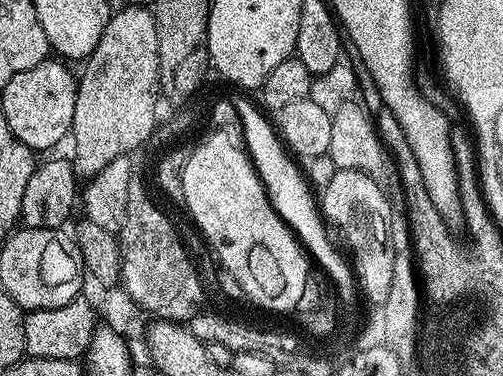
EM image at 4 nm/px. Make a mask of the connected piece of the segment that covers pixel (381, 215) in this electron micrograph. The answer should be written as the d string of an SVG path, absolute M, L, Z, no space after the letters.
M341 168L336 169L320 194L322 194L319 196L320 213L333 228L335 226L341 232L344 242L351 250L350 257L364 299L366 301L368 299L375 306L383 305L390 294L396 269L394 257L389 249L392 210L384 192L368 175Z

